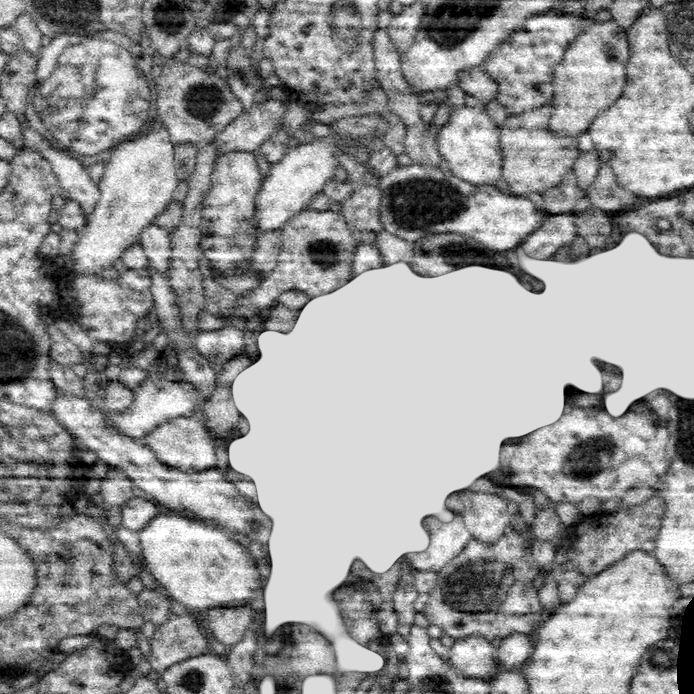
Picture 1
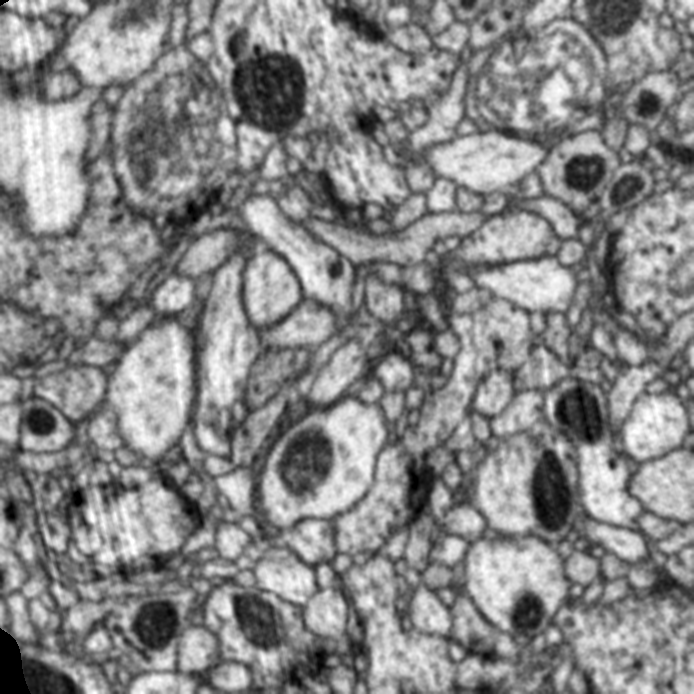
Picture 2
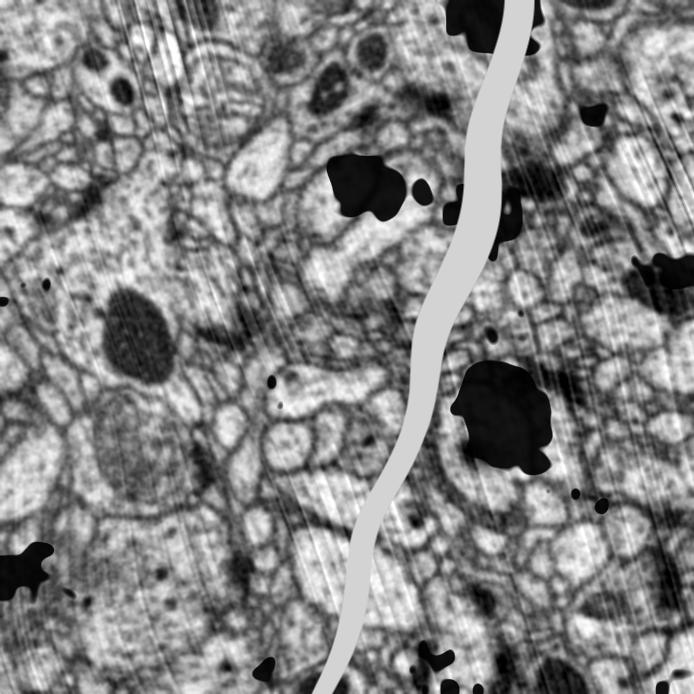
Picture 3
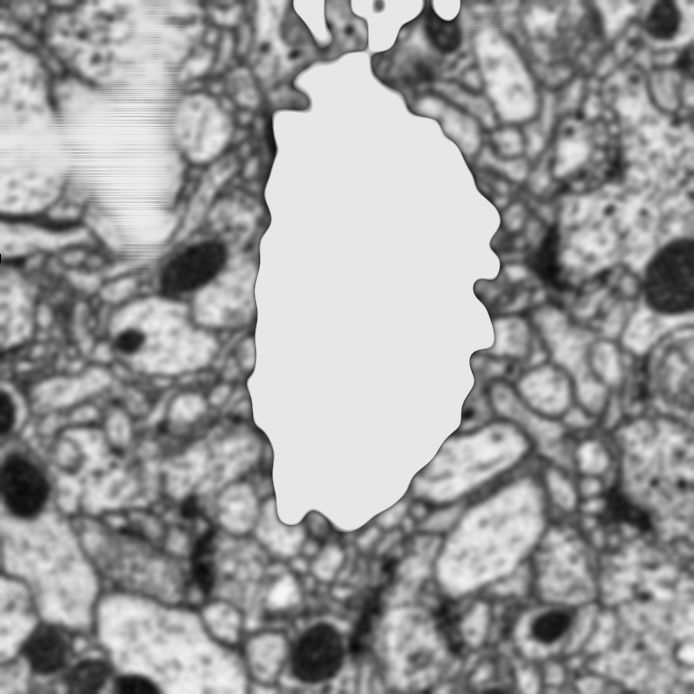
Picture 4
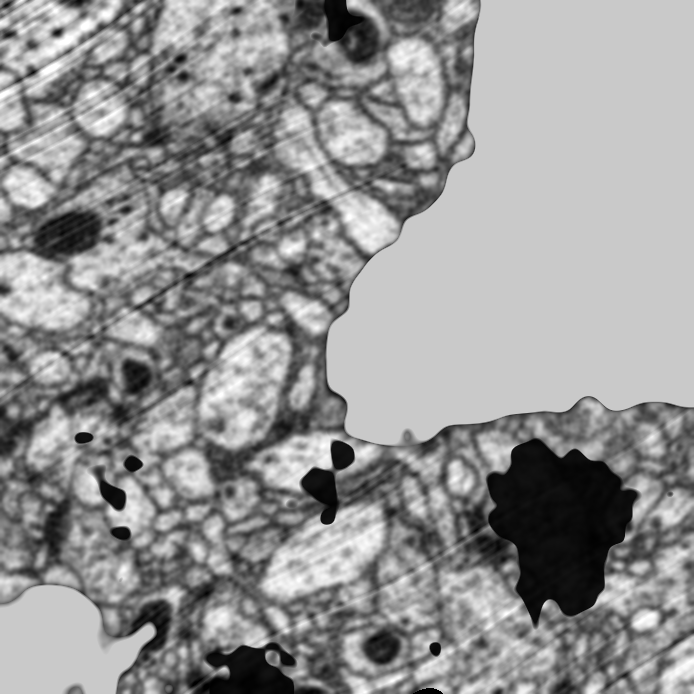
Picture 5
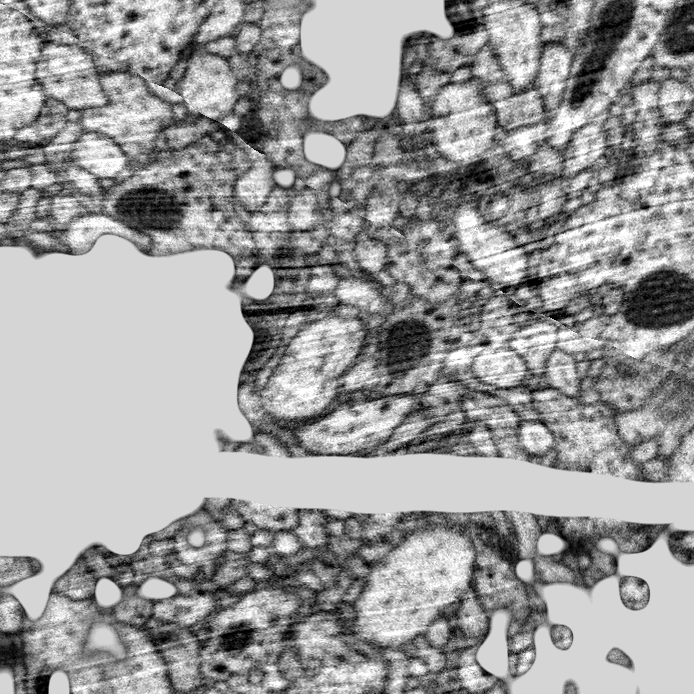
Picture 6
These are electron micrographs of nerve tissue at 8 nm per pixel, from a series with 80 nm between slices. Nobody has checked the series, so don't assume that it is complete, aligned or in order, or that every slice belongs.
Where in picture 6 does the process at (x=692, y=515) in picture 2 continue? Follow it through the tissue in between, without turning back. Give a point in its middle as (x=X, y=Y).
(x=134, y=118)

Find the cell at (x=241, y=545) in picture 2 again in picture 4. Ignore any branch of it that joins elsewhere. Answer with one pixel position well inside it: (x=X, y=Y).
(x=323, y=566)

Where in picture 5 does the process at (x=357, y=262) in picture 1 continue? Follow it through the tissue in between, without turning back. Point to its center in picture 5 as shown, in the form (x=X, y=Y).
(x=217, y=216)

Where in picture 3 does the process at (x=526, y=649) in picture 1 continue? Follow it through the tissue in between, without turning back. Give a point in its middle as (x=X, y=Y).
(x=650, y=649)

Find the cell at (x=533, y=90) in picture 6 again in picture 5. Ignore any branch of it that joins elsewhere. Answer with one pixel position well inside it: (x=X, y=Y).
(x=402, y=131)

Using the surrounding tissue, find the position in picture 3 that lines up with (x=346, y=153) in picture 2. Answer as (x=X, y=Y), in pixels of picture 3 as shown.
(x=195, y=291)

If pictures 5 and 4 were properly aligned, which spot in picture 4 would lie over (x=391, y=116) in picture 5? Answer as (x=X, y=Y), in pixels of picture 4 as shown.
(x=480, y=98)

